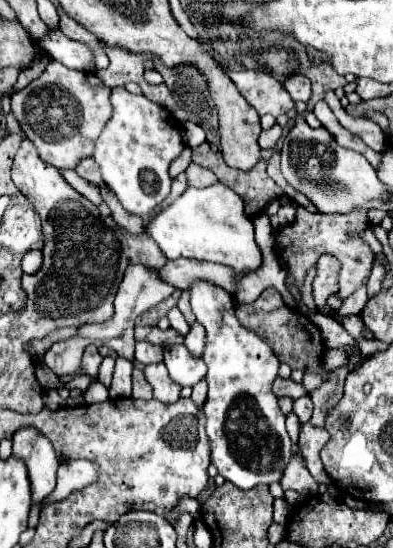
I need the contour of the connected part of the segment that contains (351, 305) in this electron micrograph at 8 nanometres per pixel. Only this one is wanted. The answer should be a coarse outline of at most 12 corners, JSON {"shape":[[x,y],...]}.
{"shape":[[367,280],[342,303],[333,317],[361,313],[367,300]]}

